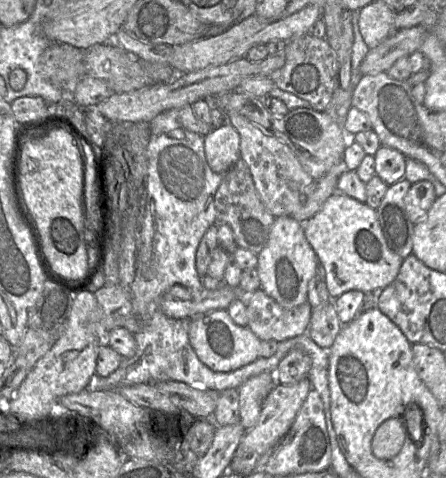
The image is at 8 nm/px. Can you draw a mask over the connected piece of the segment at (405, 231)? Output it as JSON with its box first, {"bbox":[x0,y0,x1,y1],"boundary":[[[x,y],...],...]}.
{"bbox":[375,178,414,259],"boundary":[[[403,178],[388,186],[379,206],[375,209],[377,219],[387,246],[405,259],[412,253],[414,224],[409,219],[404,197],[411,183]]]}

